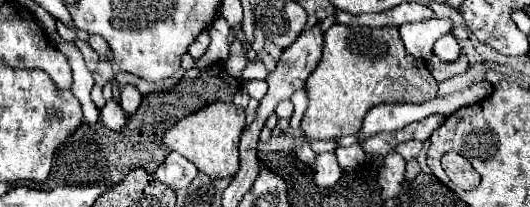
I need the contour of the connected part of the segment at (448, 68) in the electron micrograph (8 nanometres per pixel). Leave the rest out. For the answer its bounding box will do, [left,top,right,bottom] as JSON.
[427,55,469,82]

